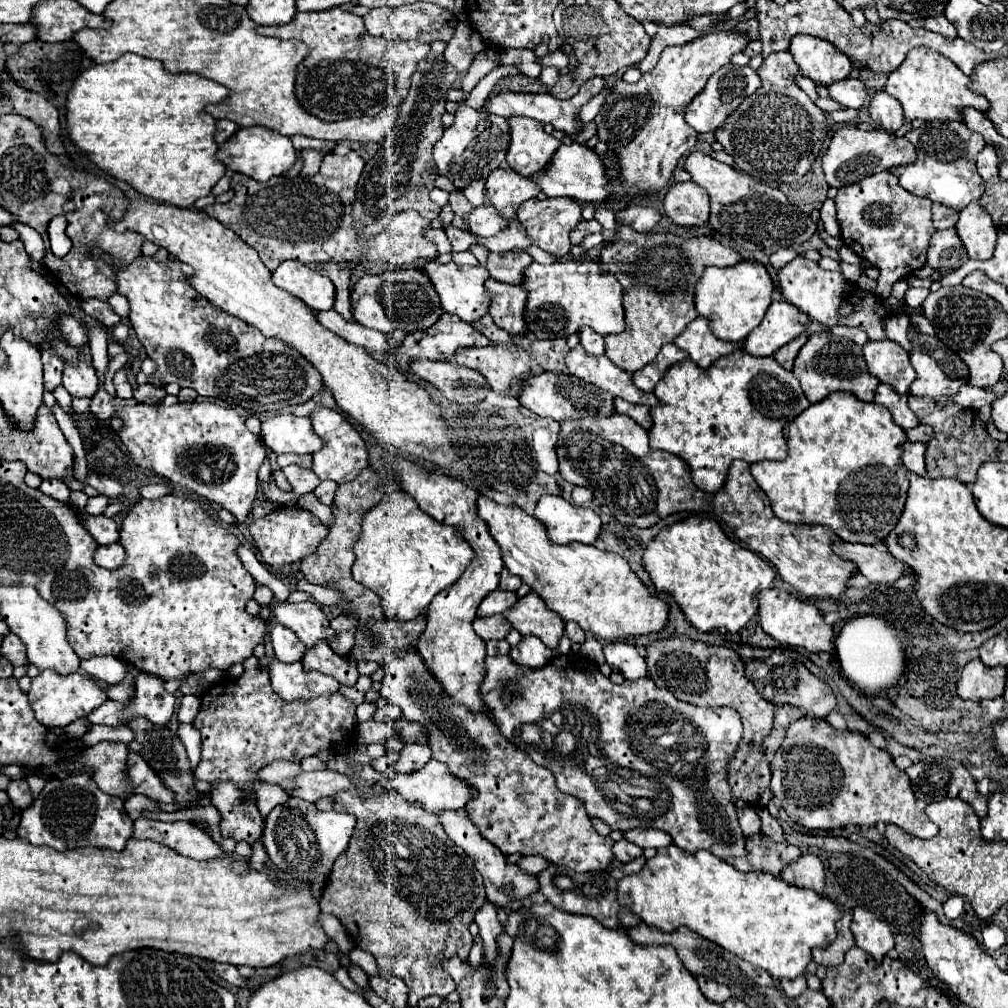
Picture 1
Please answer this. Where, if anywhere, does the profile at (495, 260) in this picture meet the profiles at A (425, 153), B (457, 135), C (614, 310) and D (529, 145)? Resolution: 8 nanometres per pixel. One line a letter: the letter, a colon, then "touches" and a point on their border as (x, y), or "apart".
A: apart
B: apart
C: touches (525, 271)
D: apart

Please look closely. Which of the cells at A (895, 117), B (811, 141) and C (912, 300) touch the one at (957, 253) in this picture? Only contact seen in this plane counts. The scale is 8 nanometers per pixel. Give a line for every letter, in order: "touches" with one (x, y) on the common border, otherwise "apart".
A: apart
B: apart
C: apart

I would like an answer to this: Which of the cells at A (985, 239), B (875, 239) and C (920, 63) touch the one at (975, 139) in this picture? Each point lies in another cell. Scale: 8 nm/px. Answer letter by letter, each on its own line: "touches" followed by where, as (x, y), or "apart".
A: touches (968, 204)
B: touches (906, 189)
C: touches (944, 120)

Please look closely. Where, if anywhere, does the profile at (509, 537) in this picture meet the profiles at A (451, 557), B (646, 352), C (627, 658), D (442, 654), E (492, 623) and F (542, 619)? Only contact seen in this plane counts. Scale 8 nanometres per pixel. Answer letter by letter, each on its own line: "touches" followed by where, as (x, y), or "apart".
A: apart
B: apart
C: touches (615, 641)
D: touches (489, 532)
E: apart
F: touches (548, 606)

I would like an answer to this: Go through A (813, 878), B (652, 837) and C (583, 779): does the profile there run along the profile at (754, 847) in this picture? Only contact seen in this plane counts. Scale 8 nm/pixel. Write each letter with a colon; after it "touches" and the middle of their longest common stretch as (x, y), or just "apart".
A: touches (789, 864)
B: apart
C: touches (741, 857)

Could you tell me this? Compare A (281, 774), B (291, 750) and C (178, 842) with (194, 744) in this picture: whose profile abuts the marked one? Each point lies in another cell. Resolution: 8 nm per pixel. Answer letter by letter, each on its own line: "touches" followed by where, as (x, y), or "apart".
A: apart
B: touches (200, 745)
C: apart

